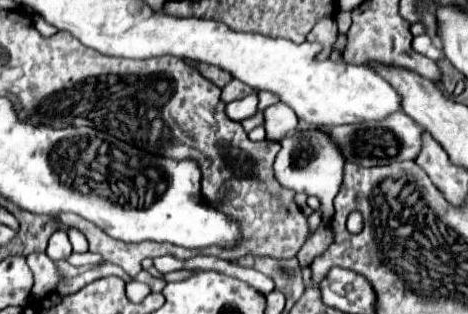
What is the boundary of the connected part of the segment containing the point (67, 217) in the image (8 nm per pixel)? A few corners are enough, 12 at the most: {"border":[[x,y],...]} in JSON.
{"border":[[75,214],[61,222],[83,232],[89,248],[137,276],[143,258],[195,256],[159,242],[119,242]]}

